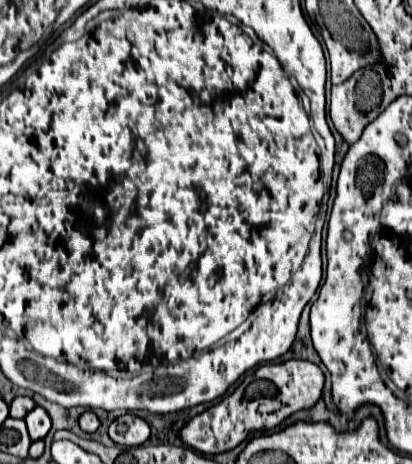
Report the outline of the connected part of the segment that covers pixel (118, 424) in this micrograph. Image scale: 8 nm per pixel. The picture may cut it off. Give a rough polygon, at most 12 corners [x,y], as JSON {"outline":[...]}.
{"outline":[[124,414],[110,424],[108,436],[120,446],[140,446],[150,426]]}

